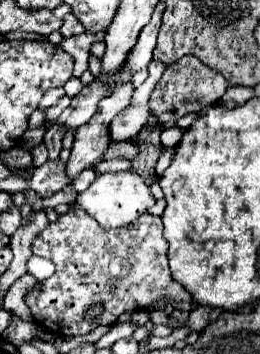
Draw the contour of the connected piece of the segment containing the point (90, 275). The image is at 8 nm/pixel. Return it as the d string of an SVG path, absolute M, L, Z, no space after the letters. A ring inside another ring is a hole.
M71 204L67 214L61 214L57 222L49 222L49 226L37 234L37 238L31 244L35 256L49 258L57 270L51 278L43 280L41 292L31 290L27 294L27 306L33 312L33 318L41 328L55 336L77 336L77 334L89 334L97 326L111 326L117 322L117 318L127 310L143 310L149 308L151 302L159 298L173 298L177 302L191 302L189 292L171 278L171 270L167 264L167 242L163 238L163 224L161 217L143 214L137 218L137 222L105 230L97 224L95 218L87 216L85 210L79 204ZM91 306L103 306L101 318L85 318L85 310Z

